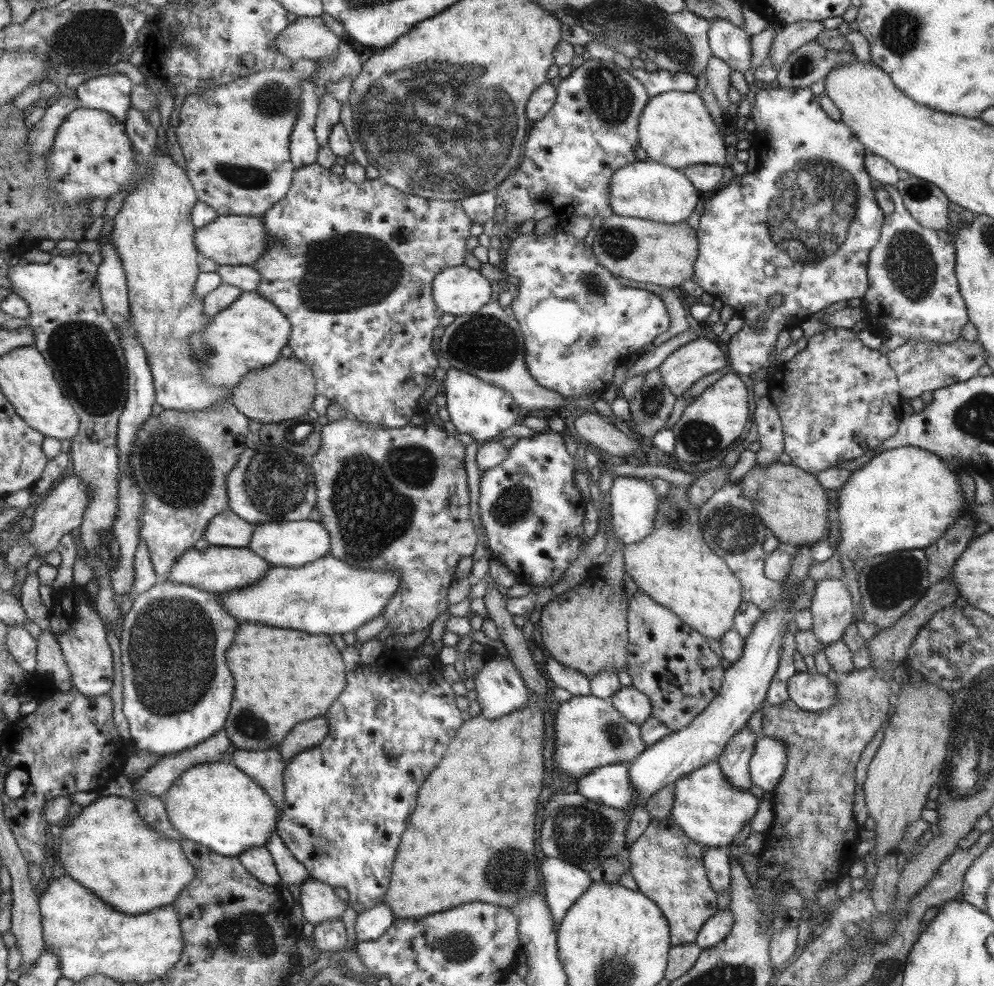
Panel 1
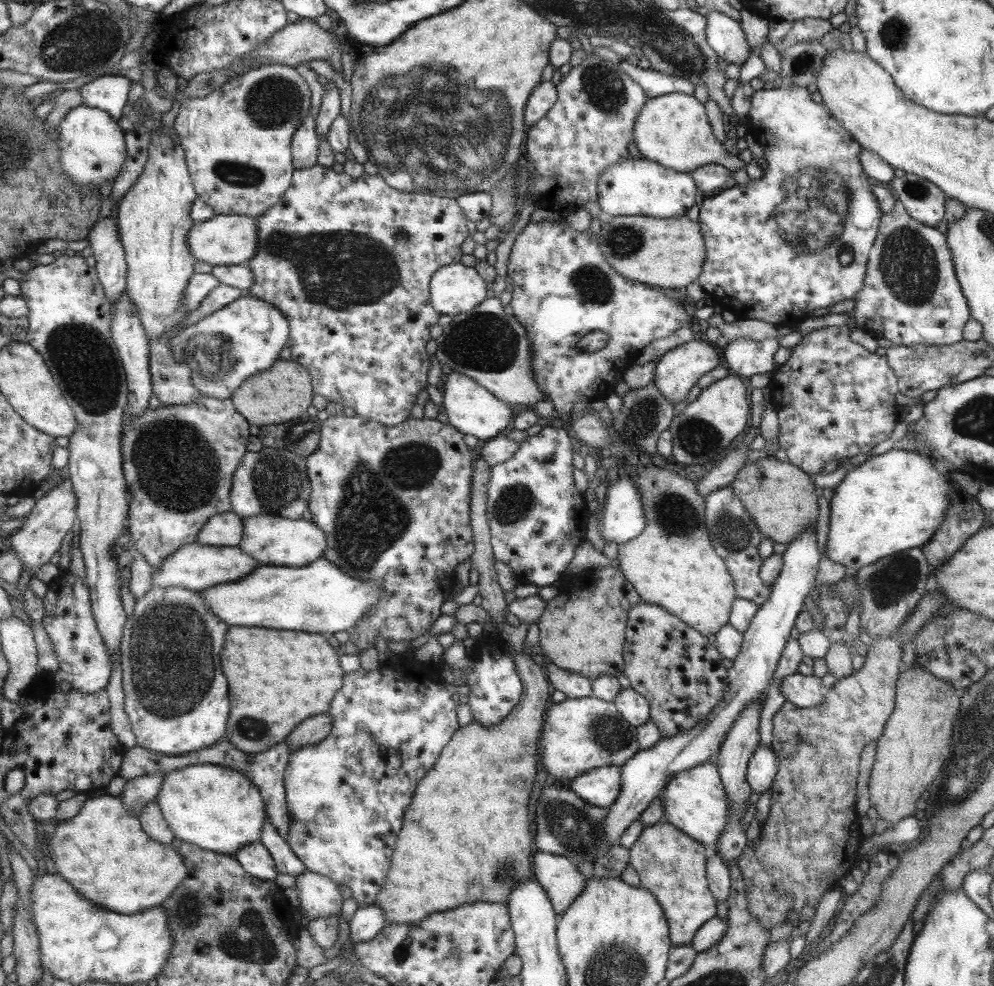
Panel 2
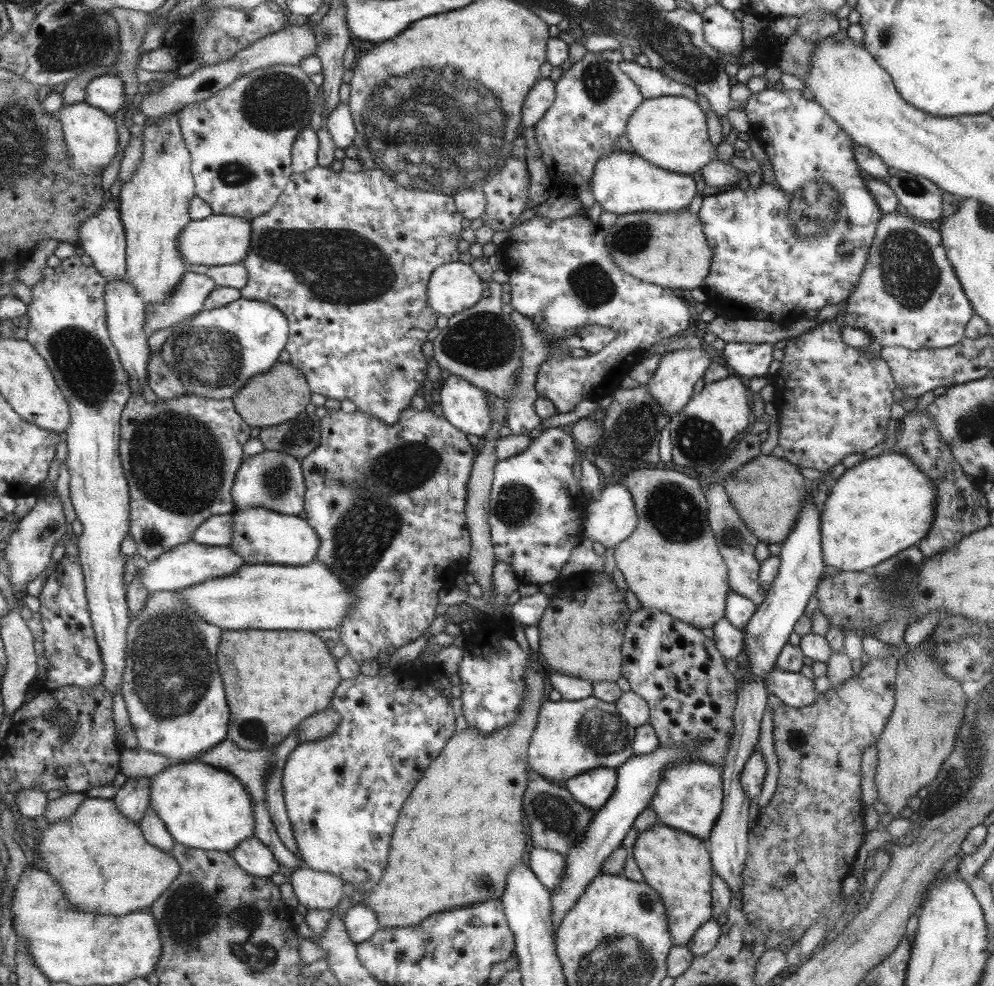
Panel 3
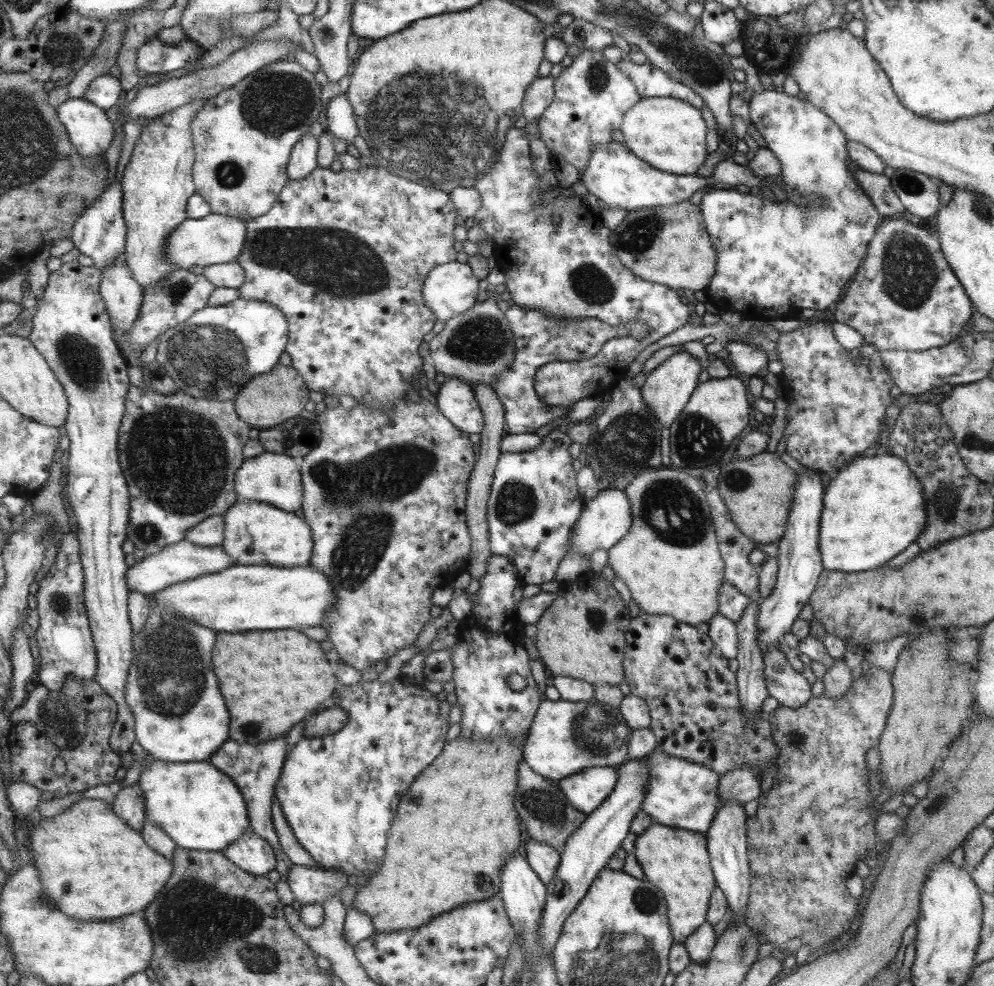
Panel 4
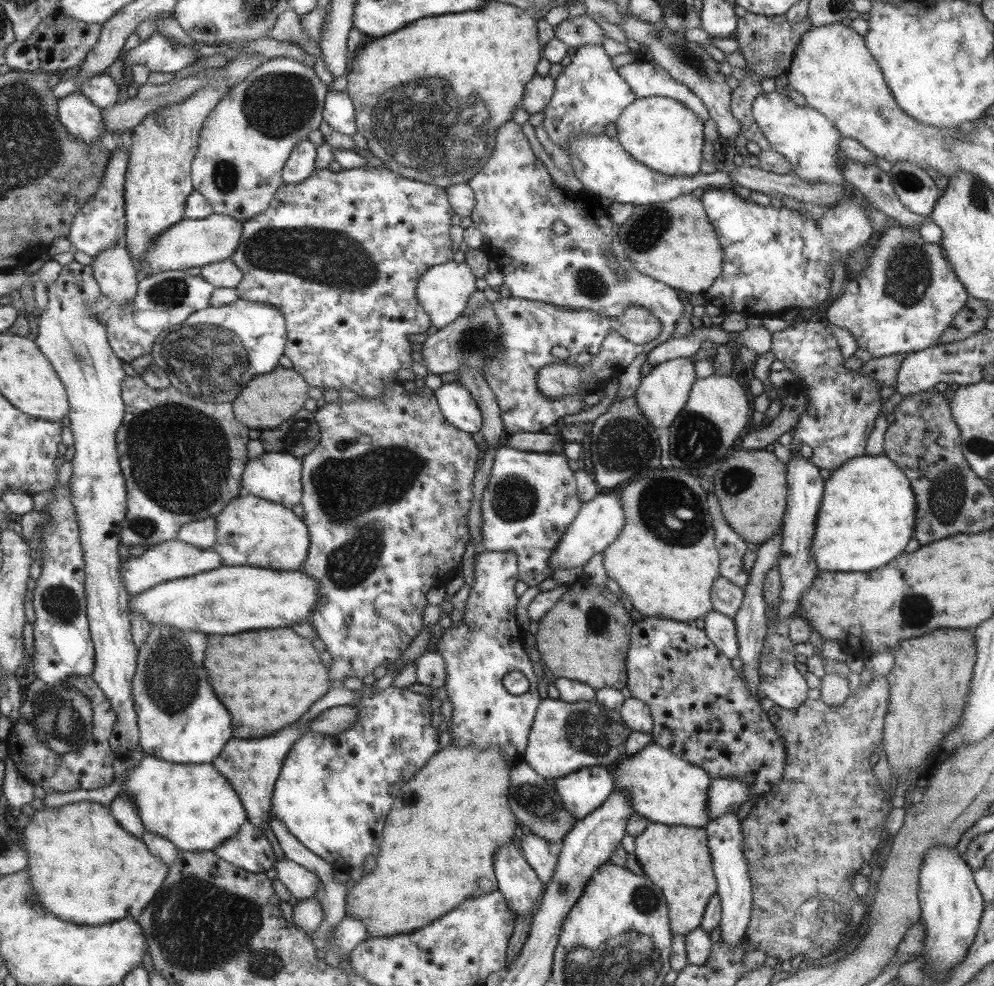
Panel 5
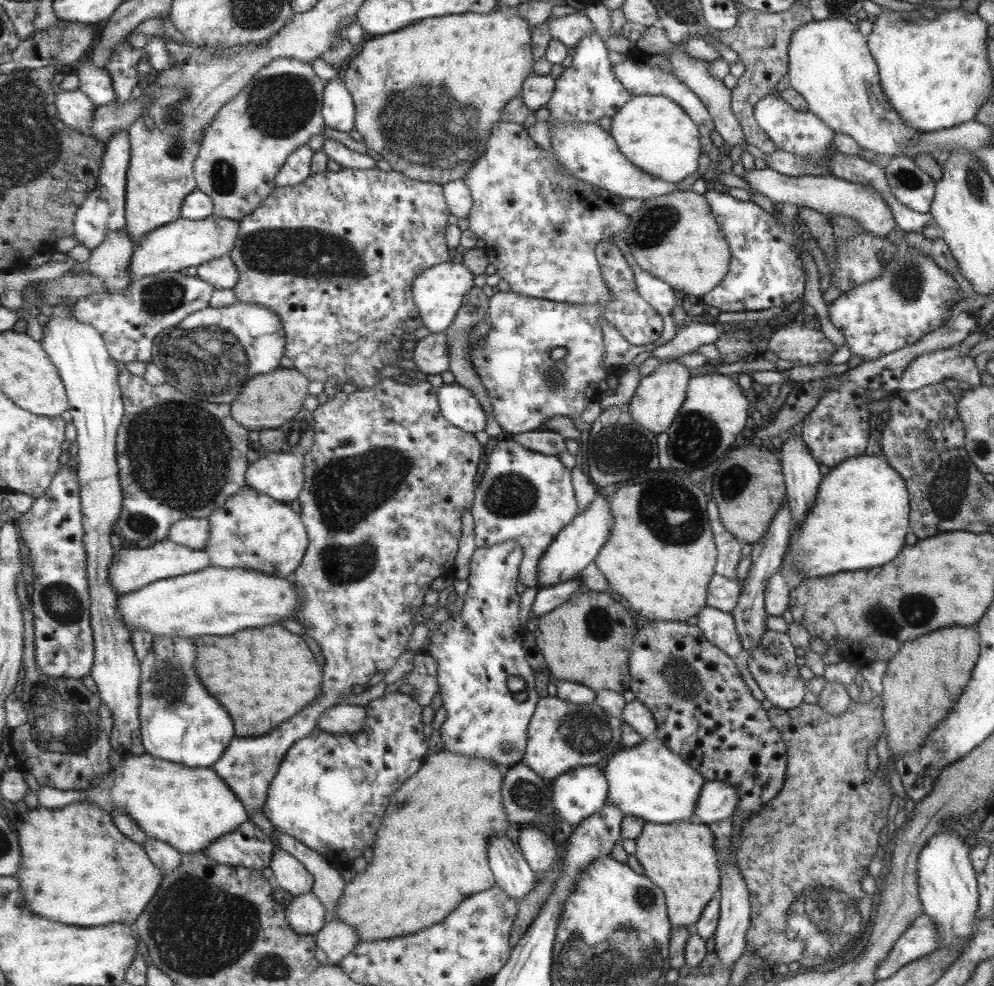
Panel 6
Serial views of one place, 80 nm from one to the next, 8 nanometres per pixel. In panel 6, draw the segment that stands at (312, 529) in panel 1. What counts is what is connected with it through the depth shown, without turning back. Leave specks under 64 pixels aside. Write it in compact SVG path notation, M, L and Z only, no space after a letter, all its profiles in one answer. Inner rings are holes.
M245 486L237 495L230 496L223 507L208 516L210 535L204 551L212 557L212 566L225 568L247 568L257 572L268 573L269 576L290 578L305 558L308 546L308 535L305 523L300 514L295 514L289 504L275 500L272 496L257 492L251 486Z

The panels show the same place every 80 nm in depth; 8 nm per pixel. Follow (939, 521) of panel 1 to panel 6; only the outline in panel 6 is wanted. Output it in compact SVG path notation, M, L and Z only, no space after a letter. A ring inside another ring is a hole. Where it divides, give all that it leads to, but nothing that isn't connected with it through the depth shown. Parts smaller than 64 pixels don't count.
M861 455L843 460L821 477L809 512L805 513L805 518L798 524L799 530L795 532L797 536L790 532L779 572L786 578L792 571L800 572L804 578L817 578L838 572L880 567L903 546L903 536L909 532L910 502L903 477L881 456Z

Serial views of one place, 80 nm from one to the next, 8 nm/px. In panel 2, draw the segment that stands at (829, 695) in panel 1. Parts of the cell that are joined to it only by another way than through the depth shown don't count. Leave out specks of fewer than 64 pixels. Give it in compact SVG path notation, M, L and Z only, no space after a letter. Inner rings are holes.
M795 673L781 678L778 682L778 689L784 700L796 705L797 708L816 707L823 700L823 689L821 689L819 682L820 679L812 674L805 676L801 673Z

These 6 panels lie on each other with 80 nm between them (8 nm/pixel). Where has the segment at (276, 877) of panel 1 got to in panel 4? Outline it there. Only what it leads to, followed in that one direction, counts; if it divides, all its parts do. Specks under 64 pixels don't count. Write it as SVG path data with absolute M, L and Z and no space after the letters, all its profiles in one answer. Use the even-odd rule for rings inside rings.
M252 827L222 852L239 868L253 875L266 876L277 868L275 849L264 837L256 834Z

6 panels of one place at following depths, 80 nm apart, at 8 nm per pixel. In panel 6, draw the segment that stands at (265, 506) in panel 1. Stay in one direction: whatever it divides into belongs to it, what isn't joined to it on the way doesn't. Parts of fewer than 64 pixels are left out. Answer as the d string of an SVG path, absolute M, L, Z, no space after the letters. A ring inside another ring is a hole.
M268 452L255 464L251 464L247 471L247 486L272 496L275 500L289 504L293 500L299 500L305 487L305 454Z

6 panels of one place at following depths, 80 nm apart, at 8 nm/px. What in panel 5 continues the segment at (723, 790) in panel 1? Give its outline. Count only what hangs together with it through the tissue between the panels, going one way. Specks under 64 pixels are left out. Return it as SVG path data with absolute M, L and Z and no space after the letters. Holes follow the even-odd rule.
M651 741L641 751L631 756L624 755L608 768L613 779L613 791L624 790L632 812L646 818L649 823L704 828L709 822L706 796L711 777L669 749Z

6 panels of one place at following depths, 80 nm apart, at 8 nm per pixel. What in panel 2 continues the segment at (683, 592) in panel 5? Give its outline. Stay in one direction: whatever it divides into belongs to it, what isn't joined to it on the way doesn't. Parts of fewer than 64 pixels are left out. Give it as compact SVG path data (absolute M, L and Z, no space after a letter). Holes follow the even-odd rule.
M659 467L645 468L641 474L631 473L629 479L636 482L637 489L641 492L646 523L644 530L635 539L616 547L618 567L624 573L625 580L633 586L641 601L659 605L692 626L696 632L705 635L717 634L728 622L736 593L732 575L728 572L724 559L717 556L708 535L705 524L705 496L697 493L697 484L693 484L693 480L679 477L677 473Z

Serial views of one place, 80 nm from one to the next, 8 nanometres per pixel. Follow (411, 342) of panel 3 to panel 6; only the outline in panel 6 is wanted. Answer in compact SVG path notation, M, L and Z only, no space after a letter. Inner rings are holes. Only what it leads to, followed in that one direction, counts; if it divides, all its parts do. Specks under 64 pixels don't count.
M377 167L365 170L339 169L336 172L325 169L323 172L310 174L301 184L277 187L257 210L239 222L240 233L230 254L240 274L239 282L234 288L236 297L239 302L253 302L270 308L281 317L287 336L286 357L293 362L296 370L305 374L309 382L319 380L324 383L329 378L334 378L345 383L349 378L357 391L373 388L380 382L378 371L384 366L393 366L393 362L401 360L395 356L401 344L401 334L412 333L416 328L423 326L423 319L412 296L412 280L435 264L450 262L443 238L447 216L449 216L448 206L445 206L445 203L440 184L413 180L404 173L393 170L385 172Z

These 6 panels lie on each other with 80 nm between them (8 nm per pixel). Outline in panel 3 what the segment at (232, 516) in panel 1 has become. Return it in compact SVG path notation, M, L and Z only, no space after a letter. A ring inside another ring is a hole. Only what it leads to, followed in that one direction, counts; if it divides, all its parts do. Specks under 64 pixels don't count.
M232 514L213 515L193 533L192 540L207 546L230 546L232 530Z

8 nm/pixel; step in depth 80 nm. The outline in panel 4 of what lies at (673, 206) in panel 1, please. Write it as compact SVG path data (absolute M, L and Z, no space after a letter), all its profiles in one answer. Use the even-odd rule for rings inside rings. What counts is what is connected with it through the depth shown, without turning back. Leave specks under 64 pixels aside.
M615 141L593 148L587 167L578 180L589 194L596 196L597 200L601 200L608 208L623 208L628 212L638 208L667 207L670 204L681 203L699 188L715 185L711 177L699 178L696 174L674 175L661 172L660 169L653 168L644 160L635 157L631 150Z

